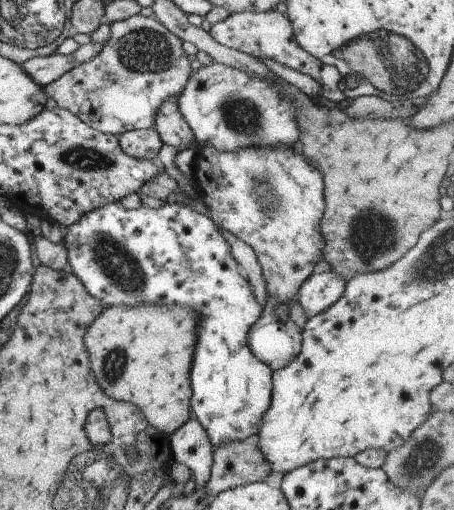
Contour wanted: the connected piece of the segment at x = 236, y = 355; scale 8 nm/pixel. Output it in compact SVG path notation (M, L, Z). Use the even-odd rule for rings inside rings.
M177 191L183 197L181 203L165 199L165 203L157 209L146 205L125 209L120 203L109 203L101 209L93 209L81 215L75 225L66 227L61 242L67 253L68 271L75 273L85 291L102 302L104 308L111 305L133 307L139 303L161 303L185 305L197 313L188 405L214 448L225 441L241 441L255 436L261 417L269 409L272 371L251 353L247 345L249 328L259 319L262 311L261 305L255 301L251 286L231 257L230 247L217 225L208 215L193 212L189 205L185 205L185 201L190 199L189 195Z

